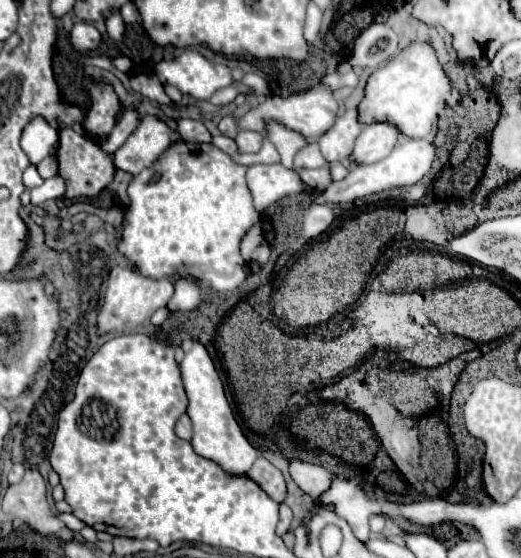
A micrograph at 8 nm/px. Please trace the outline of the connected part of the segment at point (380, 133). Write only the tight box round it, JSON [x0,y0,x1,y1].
[349,123,399,165]

